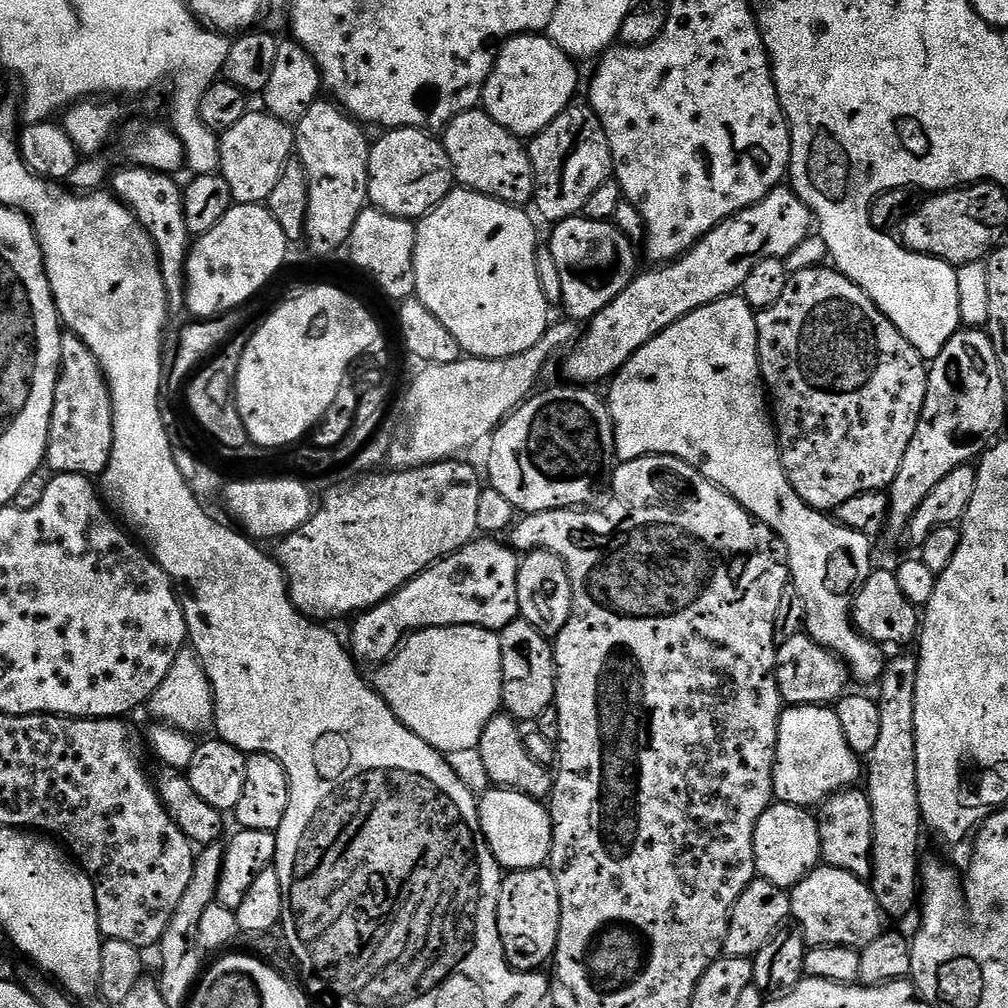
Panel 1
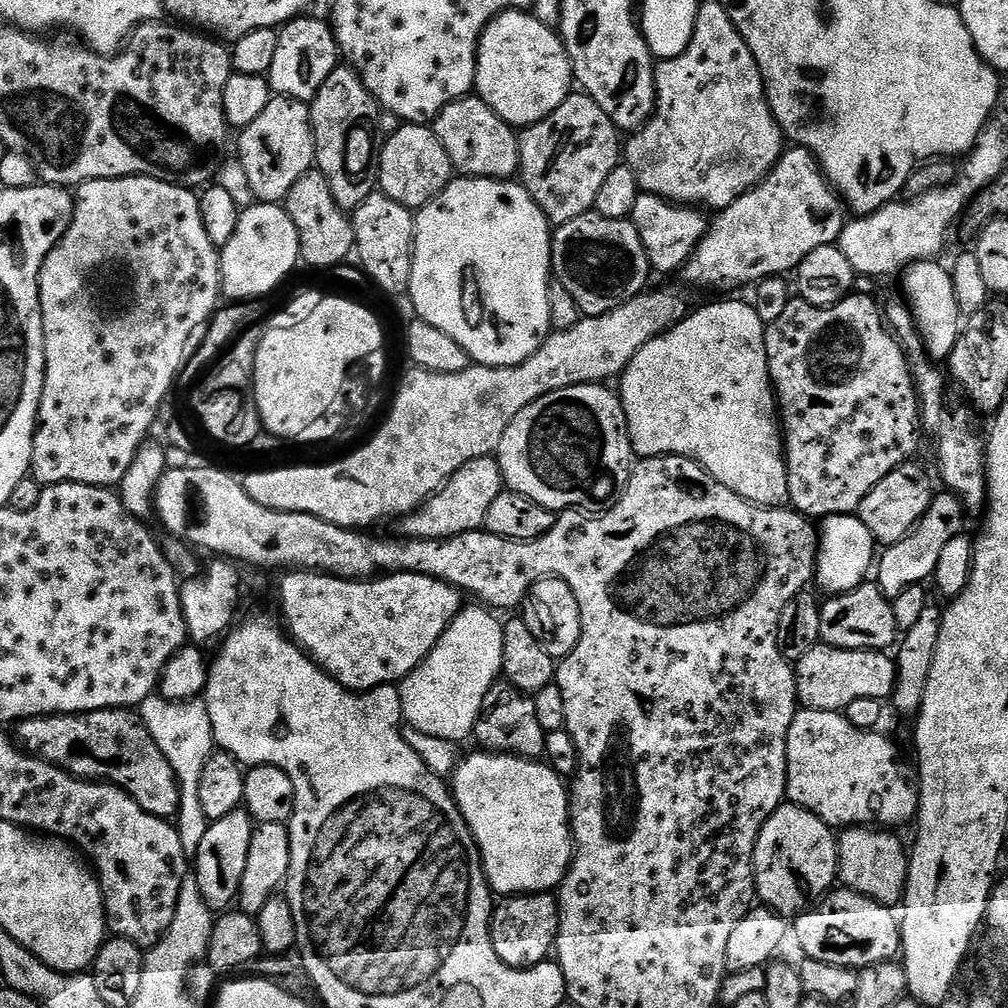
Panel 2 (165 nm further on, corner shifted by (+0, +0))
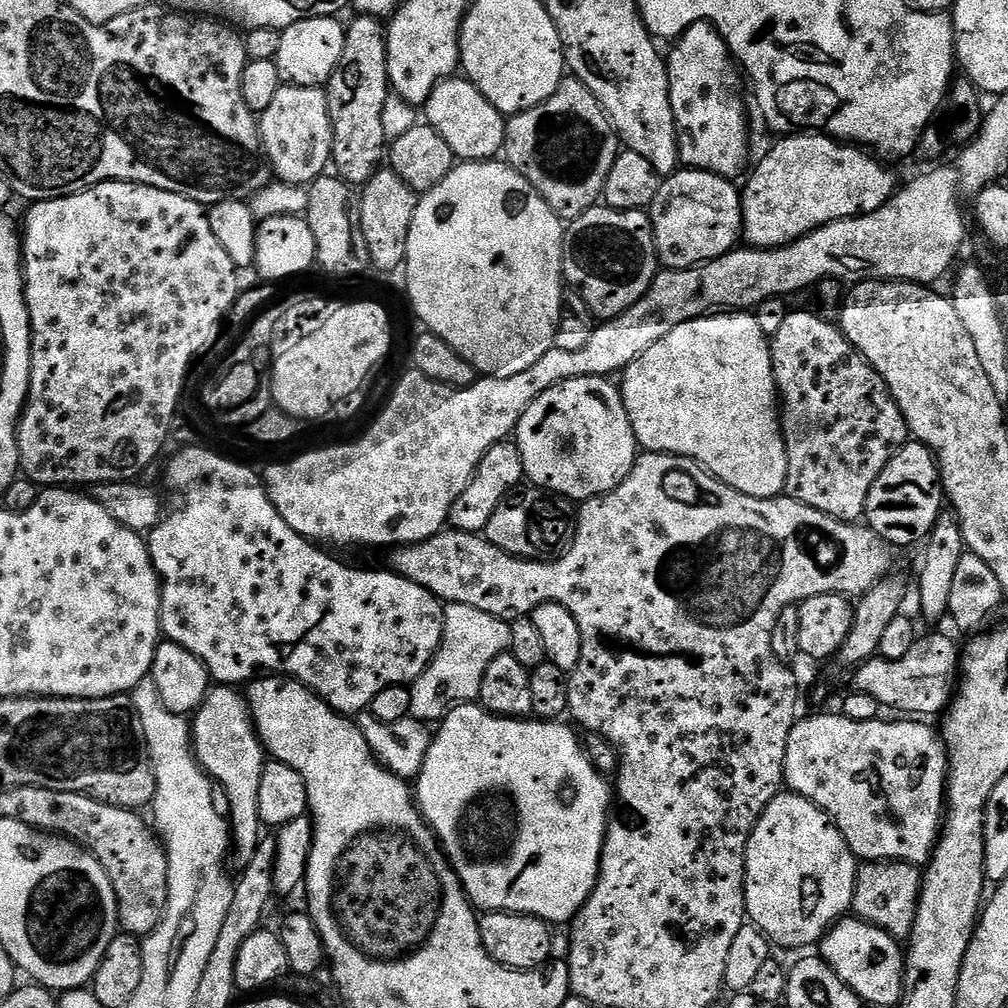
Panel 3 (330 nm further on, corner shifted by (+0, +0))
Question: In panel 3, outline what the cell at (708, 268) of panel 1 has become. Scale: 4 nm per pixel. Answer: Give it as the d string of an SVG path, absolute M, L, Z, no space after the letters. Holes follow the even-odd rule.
M788 134L777 140L780 141L761 158L760 165L758 165L756 169L754 169L755 167L751 169L751 172L753 171L752 177L750 177L750 172L750 175L747 177L747 180L749 179L748 185L743 185L742 188L742 199L744 202L744 230L742 236L751 247L784 248L788 244L793 244L798 238L802 238L806 234L810 234L814 230L818 230L827 224L833 224L839 220L849 220L852 216L865 216L866 214L870 214L874 210L886 206L886 202L891 196L895 196L898 191L896 176L888 169L891 167L889 167L887 163L881 162L871 151L865 150L863 147L857 146L851 142L833 140L832 137L823 134Z

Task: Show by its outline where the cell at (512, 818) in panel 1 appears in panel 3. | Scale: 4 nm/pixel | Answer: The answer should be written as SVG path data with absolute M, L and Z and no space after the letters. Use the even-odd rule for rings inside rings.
M469 702L456 705L443 720L439 721L435 729L424 768L414 781L414 795L424 821L440 839L440 847L448 855L452 869L456 871L462 882L464 892L472 901L472 907L481 913L518 912L521 916L536 916L539 920L545 920L550 926L567 925L582 910L582 906L594 890L596 881L600 879L600 856L604 853L604 835L608 833L614 792L609 781L601 776L598 770L594 770L581 737L579 735L576 737L577 729L572 728L567 728L564 722L555 720L535 718L512 720L508 716L496 716L479 703Z

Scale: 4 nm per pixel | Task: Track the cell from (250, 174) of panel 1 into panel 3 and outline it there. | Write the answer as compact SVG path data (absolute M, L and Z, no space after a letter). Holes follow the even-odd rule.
M284 84L274 102L259 113L260 142L277 181L307 186L325 175L332 158L332 123L328 94L323 87Z

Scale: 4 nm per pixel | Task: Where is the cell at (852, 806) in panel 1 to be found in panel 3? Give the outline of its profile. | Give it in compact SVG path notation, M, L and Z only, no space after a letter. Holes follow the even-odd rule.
M897 860L864 862L856 870L856 889L851 911L867 924L878 926L897 938L911 937L920 906L922 872L915 864L900 864Z

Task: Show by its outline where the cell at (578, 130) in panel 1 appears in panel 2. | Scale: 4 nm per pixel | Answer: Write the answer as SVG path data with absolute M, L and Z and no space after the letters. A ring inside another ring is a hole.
M583 94L568 95L562 102L562 106L554 110L554 114L542 118L536 124L529 124L519 133L518 139L520 142L519 179L530 194L530 198L534 198L534 202L552 226L574 222L574 218L593 211L598 198L598 189L610 174L610 170L614 170L622 163L621 133L614 126L614 122L606 118L606 110L602 110L598 102Z

